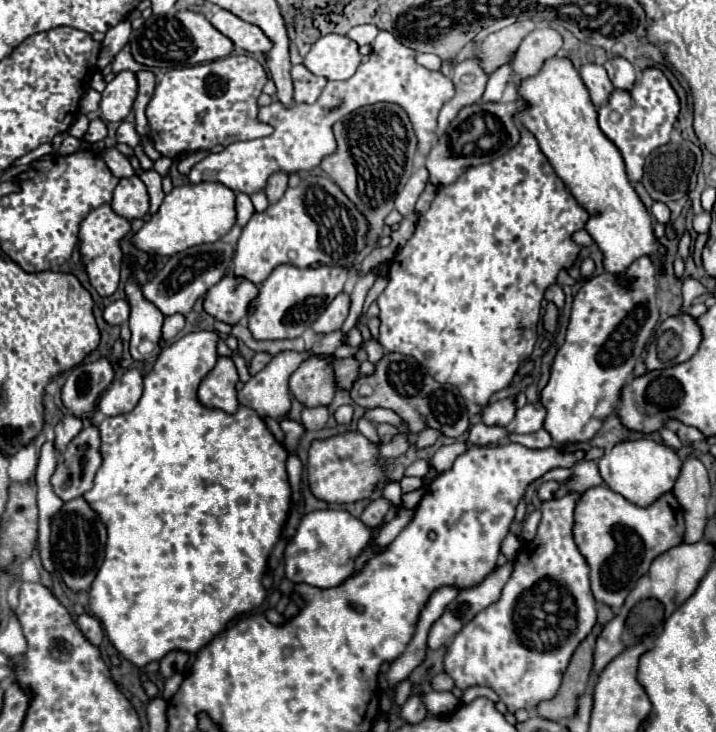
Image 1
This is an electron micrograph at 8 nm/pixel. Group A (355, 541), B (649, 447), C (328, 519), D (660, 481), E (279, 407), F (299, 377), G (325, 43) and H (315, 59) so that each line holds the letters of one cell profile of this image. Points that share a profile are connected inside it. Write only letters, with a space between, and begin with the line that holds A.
A C
B D
E
F
G H

